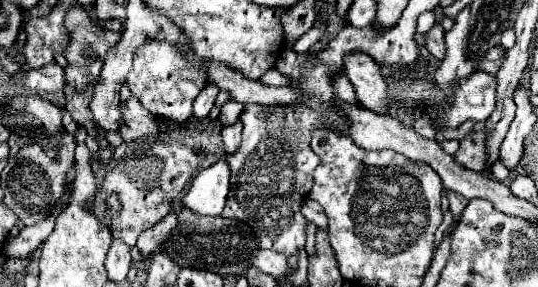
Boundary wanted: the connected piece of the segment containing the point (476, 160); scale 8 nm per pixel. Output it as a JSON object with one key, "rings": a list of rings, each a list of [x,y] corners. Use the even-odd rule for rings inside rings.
{"rings":[[[485,131],[469,133],[460,140],[460,147],[455,154],[455,160],[464,167],[476,172],[487,170],[487,153],[485,152]]]}

